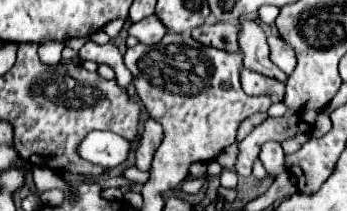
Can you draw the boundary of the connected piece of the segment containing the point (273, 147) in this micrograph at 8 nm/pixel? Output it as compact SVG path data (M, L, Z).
M266 142L262 146L259 159L272 177L278 177L280 173L286 171L284 151L282 151L281 144L278 142Z

